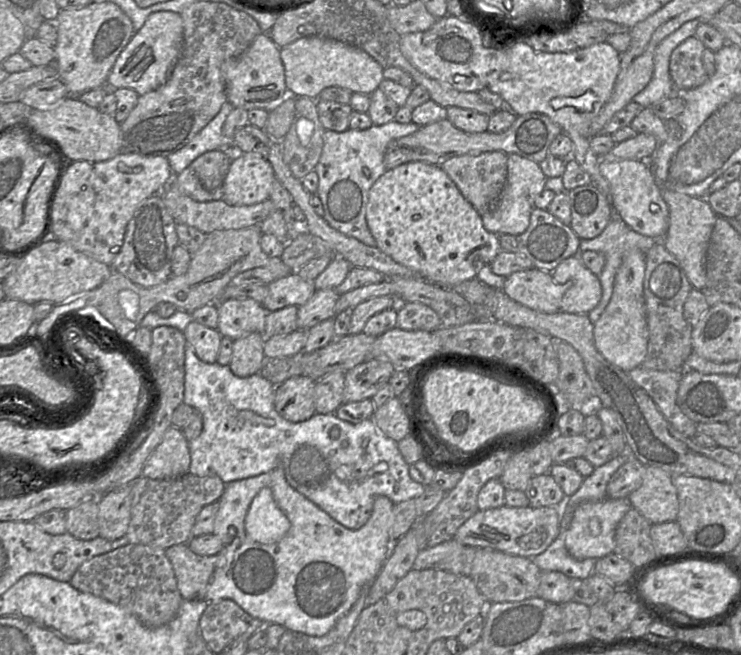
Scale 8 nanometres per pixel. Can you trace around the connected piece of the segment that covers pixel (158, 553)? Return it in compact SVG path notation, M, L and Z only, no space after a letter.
M128 543L83 562L70 582L74 588L112 602L131 613L143 625L156 628L176 615L183 600L165 549Z

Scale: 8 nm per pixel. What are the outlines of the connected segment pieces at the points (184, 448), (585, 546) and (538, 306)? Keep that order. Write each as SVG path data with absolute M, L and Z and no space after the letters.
M170 426L146 460L141 476L151 479L170 479L189 473L189 441L183 430Z
M606 497L596 502L581 503L575 509L566 532L565 546L569 554L577 560L584 560L599 559L613 553L617 526L630 509L631 504L628 497L619 499Z
M537 268L514 272L506 277L502 291L512 300L532 310L543 313L560 311L563 288L554 282L551 272Z

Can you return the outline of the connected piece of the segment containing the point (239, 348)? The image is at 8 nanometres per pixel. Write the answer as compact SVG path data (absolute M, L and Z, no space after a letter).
M251 332L233 341L229 367L238 377L247 377L261 371L267 358L264 355L265 336Z

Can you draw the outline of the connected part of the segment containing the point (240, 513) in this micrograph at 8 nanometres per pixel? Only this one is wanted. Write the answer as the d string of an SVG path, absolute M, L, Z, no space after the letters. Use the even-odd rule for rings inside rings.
M276 461L276 467L266 473L226 484L218 502L219 510L212 533L222 541L223 548L216 554L219 557L218 566L206 590L205 600L216 602L231 599L265 624L277 623L286 629L311 636L327 634L364 591L367 596L367 588L392 552L390 528L393 524L394 503L388 497L377 496L367 522L359 529L348 529L287 482L281 461ZM264 487L272 490L275 503L285 513L291 524L287 533L272 544L253 541L245 530L245 518L250 504ZM229 527L236 529L236 535L229 534Z

